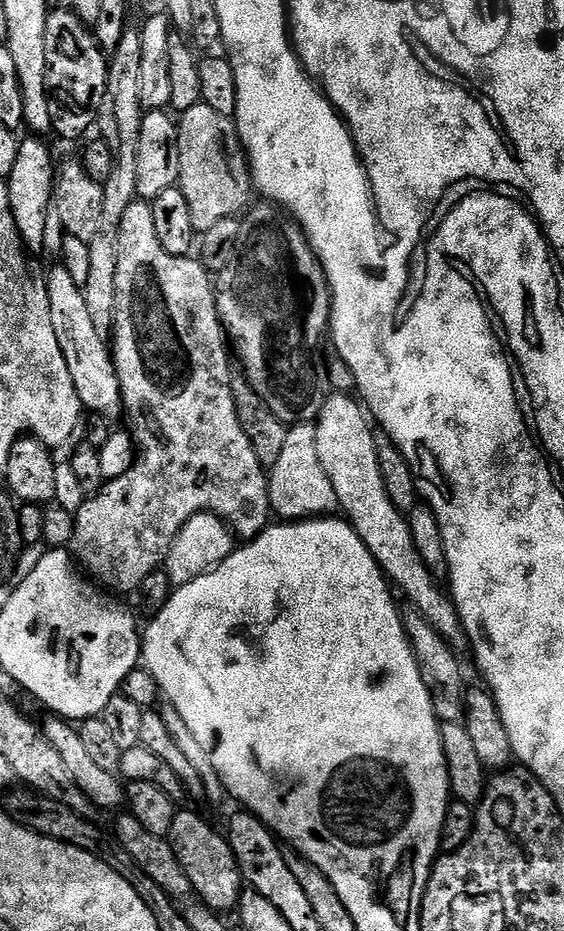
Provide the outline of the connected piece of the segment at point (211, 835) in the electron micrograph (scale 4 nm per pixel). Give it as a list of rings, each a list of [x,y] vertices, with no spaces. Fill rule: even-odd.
[[[177,811],[170,841],[178,862],[192,883],[192,891],[211,912],[217,914],[230,913],[240,903],[242,893],[242,877],[240,867],[234,858],[234,850],[223,835],[220,836],[196,812]],[[200,895],[200,896],[198,896]]]

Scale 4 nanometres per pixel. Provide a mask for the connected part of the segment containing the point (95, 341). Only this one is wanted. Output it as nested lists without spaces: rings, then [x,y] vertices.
[[[56,264],[48,276],[46,275],[45,284],[50,298],[54,332],[58,337],[63,357],[66,358],[79,400],[89,413],[101,414],[106,420],[118,419],[122,410],[124,411],[124,403],[115,359],[109,343],[100,338],[91,321],[83,289],[77,286],[70,277],[70,272],[62,264]]]

